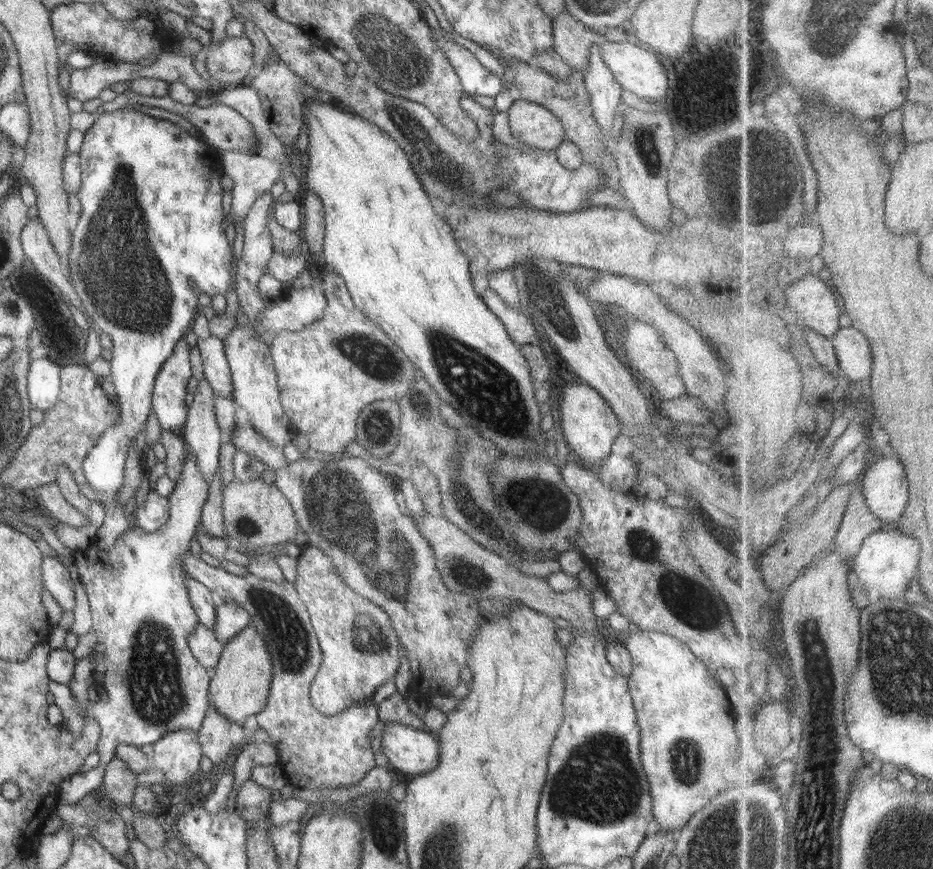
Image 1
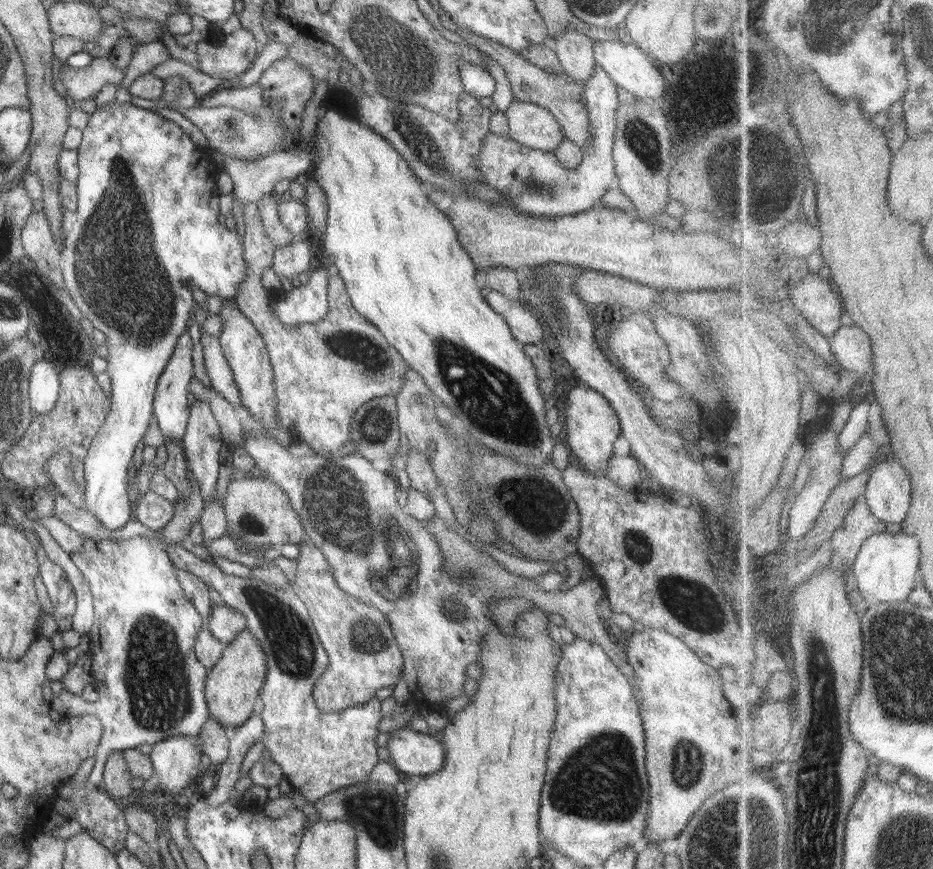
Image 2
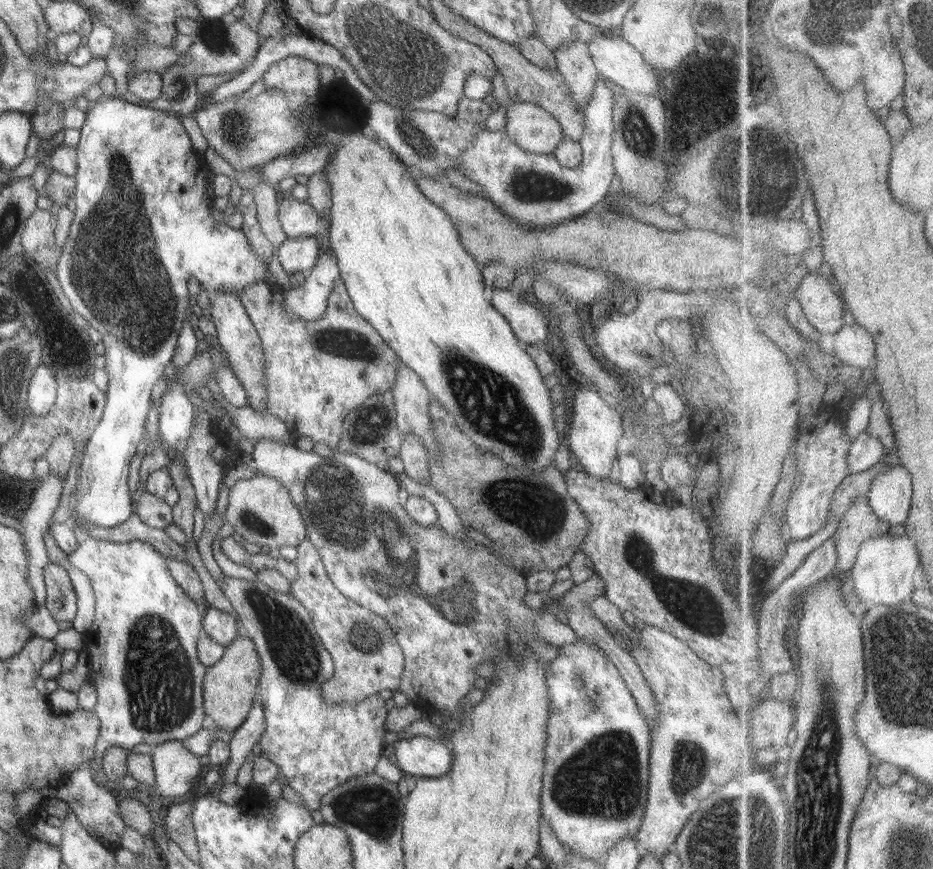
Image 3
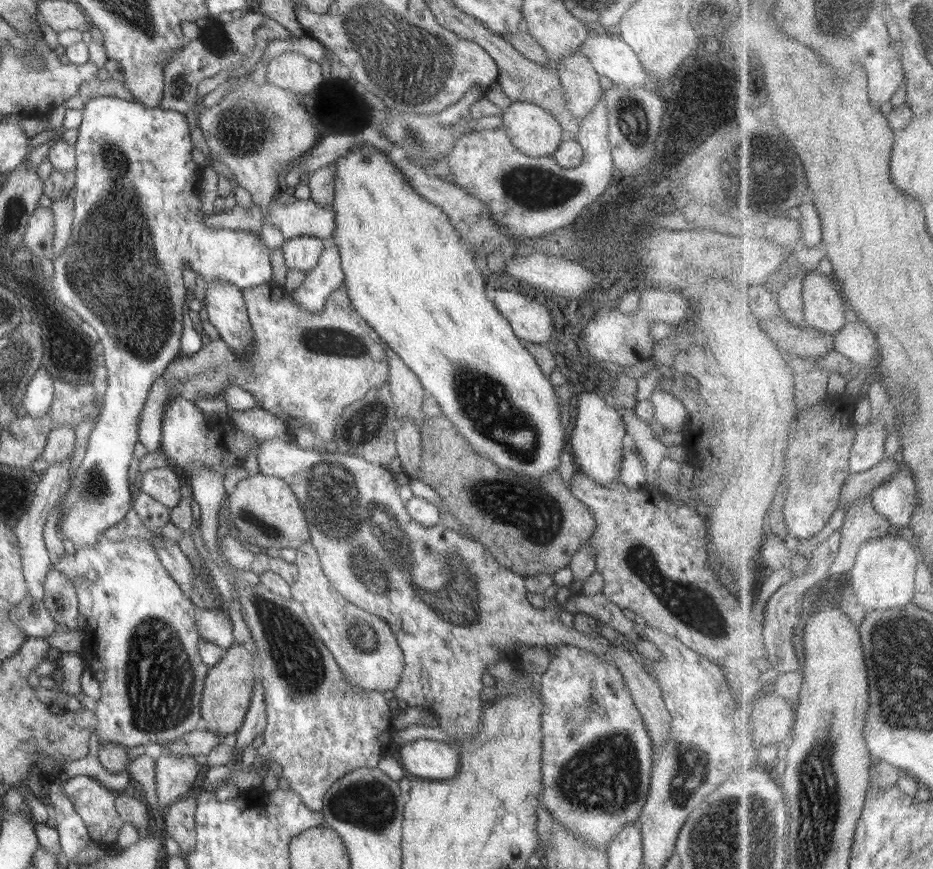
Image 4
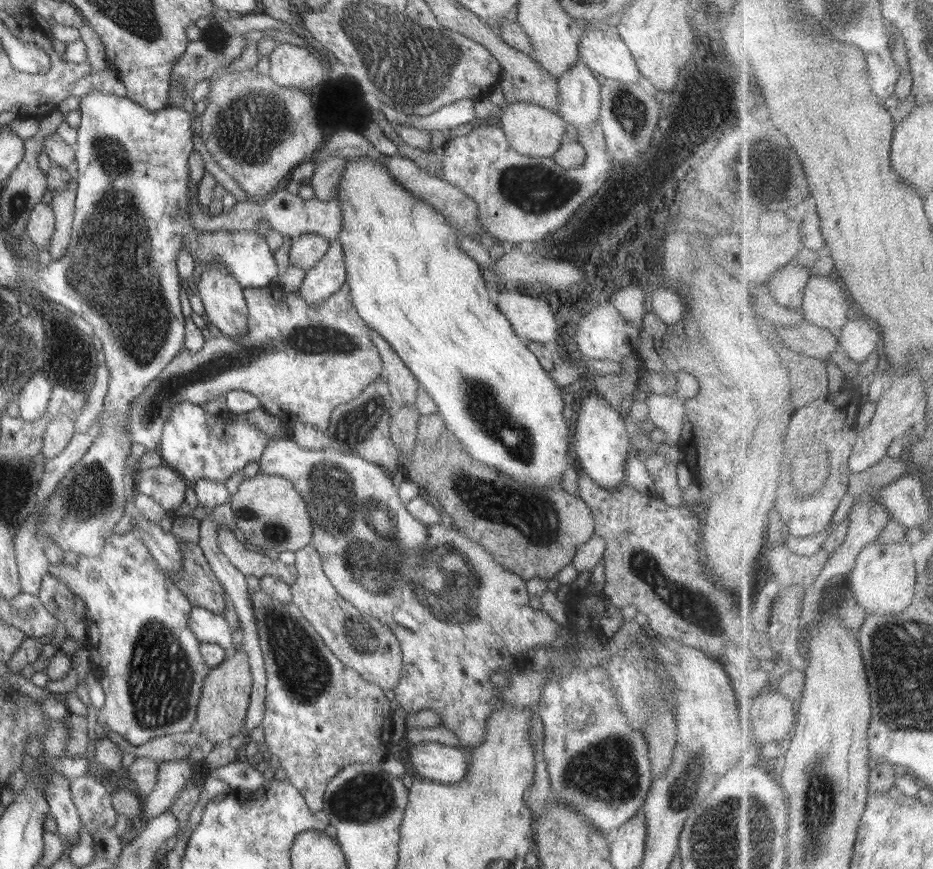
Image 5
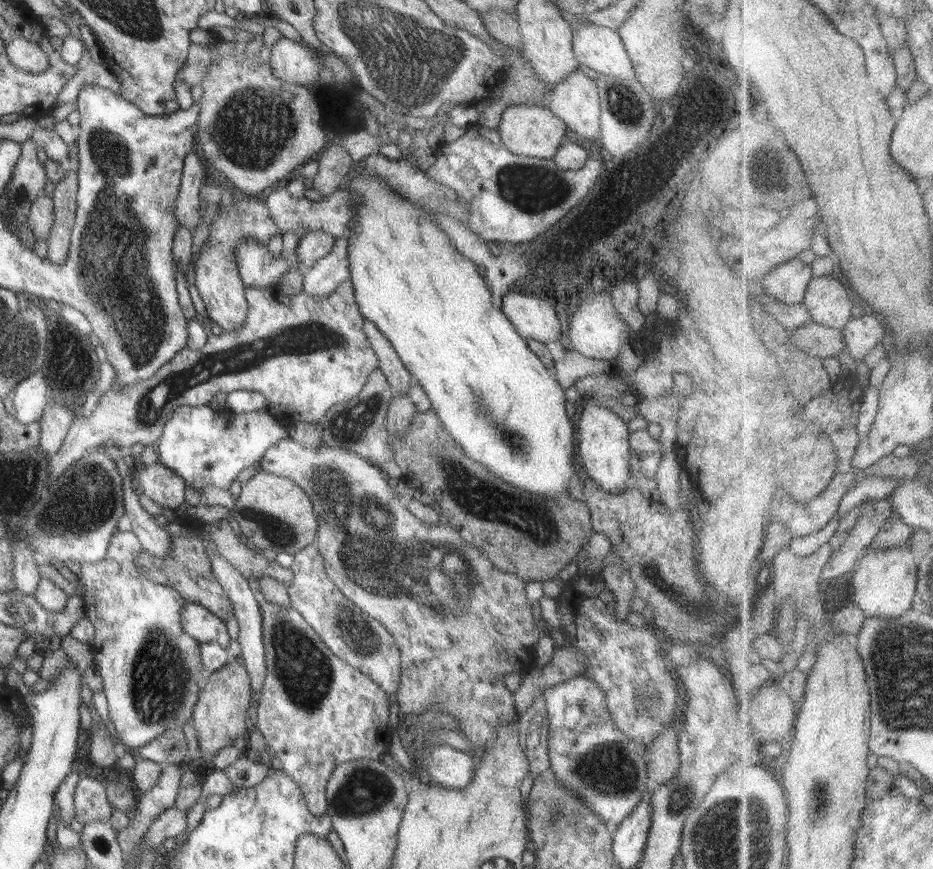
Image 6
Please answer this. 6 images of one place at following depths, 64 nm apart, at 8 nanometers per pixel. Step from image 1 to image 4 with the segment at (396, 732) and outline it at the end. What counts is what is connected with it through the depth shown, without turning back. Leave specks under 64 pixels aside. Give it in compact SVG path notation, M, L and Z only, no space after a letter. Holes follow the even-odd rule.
M422 739L400 748L402 767L414 776L430 780L450 780L460 770L460 753L455 744Z

